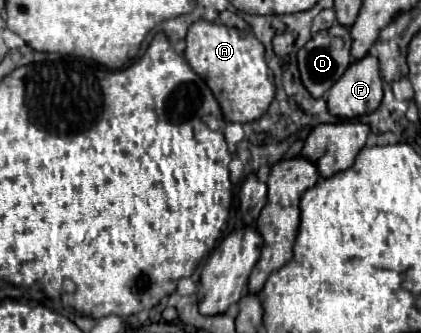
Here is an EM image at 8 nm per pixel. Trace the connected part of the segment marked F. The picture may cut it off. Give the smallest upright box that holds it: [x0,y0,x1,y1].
[327,55,383,119]

